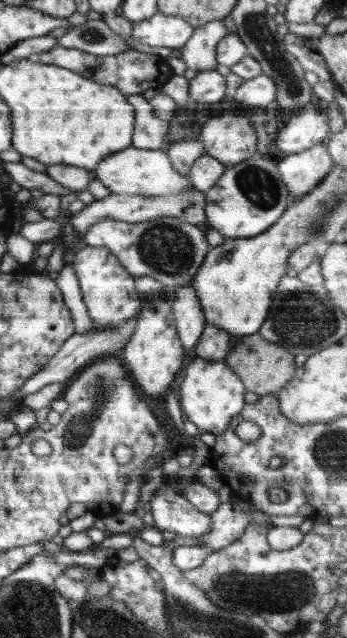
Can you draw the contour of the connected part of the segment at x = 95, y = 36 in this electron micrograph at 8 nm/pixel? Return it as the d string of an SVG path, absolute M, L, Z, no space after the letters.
M88 19L84 24L72 26L58 38L58 45L98 56L120 54L133 49L128 39L112 32L103 19Z

